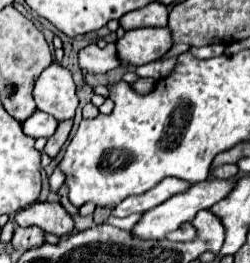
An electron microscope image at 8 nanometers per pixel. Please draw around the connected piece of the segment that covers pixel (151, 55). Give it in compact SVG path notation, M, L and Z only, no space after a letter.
M142 27L142 29L132 29L126 31L118 43L118 57L124 63L124 67L138 67L146 65L150 61L162 59L170 47L170 29L168 27Z

